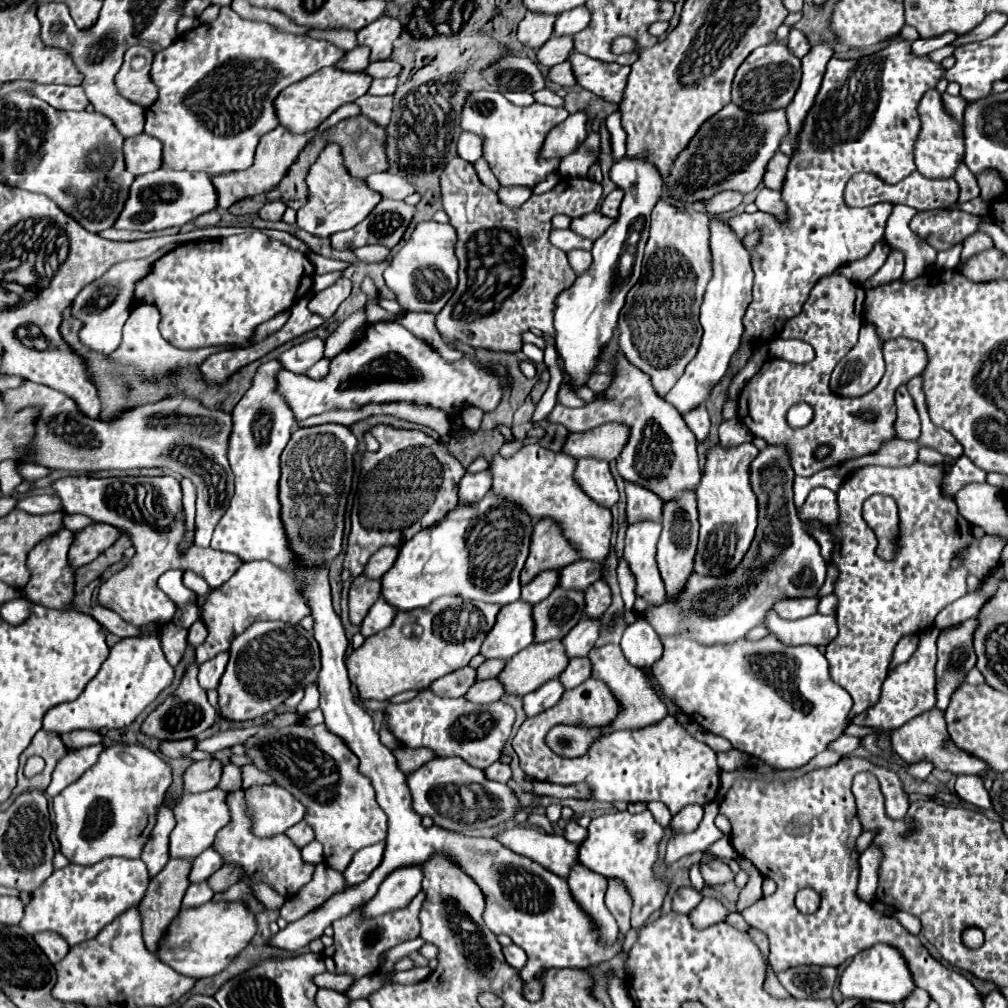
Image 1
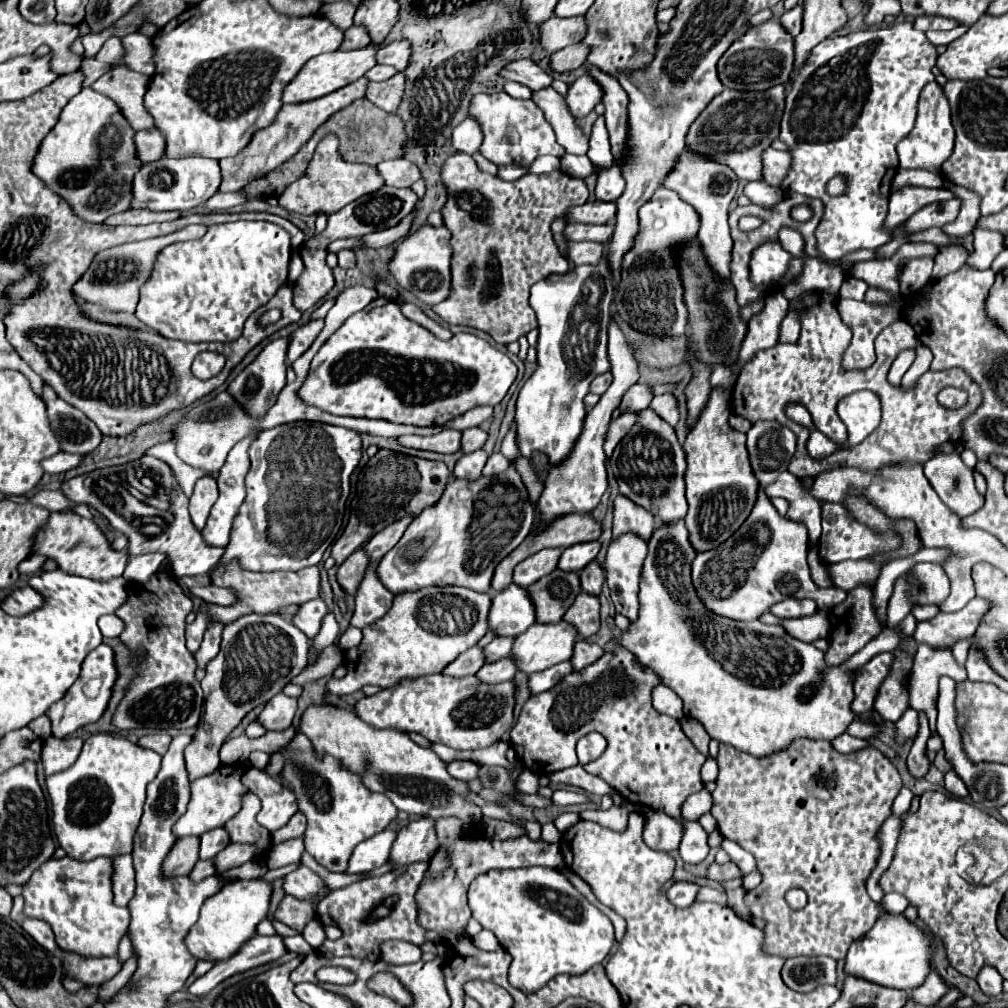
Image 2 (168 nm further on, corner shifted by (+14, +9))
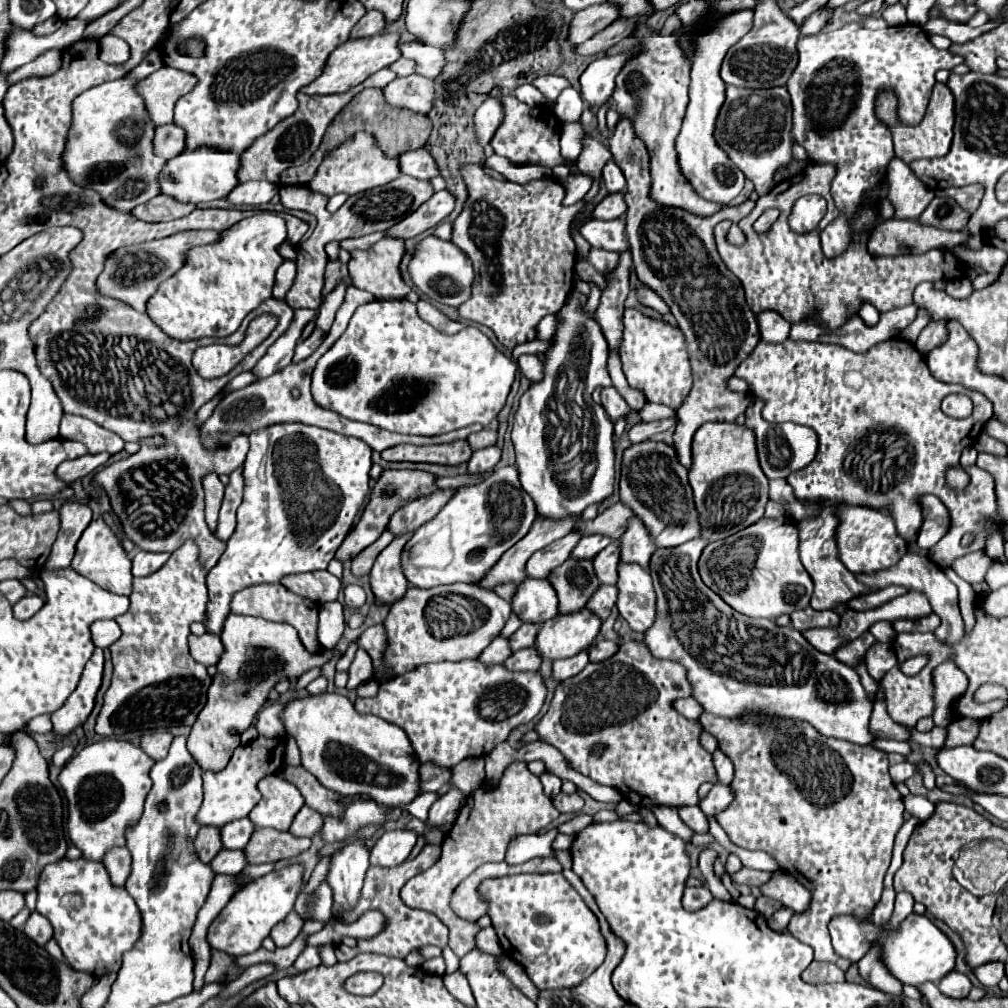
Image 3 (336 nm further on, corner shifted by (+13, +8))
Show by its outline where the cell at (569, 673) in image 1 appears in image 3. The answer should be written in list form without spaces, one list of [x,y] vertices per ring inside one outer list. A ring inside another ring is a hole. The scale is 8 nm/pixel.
[[[599,641],[599,643],[595,643],[595,645],[591,645],[591,647],[587,649],[589,661],[591,661],[591,663],[605,661],[605,659],[609,659],[611,655],[615,655],[617,647],[619,647],[619,645],[617,645],[615,641]]]

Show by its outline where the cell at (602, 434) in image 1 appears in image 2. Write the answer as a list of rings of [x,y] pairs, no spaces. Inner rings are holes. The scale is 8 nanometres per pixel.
[[[620,414],[618,418],[612,420],[610,424],[610,436],[606,436],[606,444],[604,444],[604,452],[606,456],[612,456],[616,444],[630,432],[630,428],[638,422],[636,414]]]

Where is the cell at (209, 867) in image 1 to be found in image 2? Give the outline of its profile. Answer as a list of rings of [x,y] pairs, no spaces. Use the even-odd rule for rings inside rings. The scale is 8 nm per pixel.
[[[214,828],[206,834],[202,834],[202,856],[200,856],[200,860],[214,858],[228,844],[230,844],[230,834],[226,832],[226,828]]]

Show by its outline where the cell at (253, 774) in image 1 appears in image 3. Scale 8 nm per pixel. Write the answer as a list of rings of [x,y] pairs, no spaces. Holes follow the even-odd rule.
[[[321,693],[303,699],[295,699],[287,703],[283,711],[285,729],[295,737],[301,751],[301,765],[313,773],[327,789],[337,791],[341,795],[369,795],[373,801],[381,805],[409,805],[419,793],[419,759],[411,749],[411,741],[405,737],[403,729],[383,721],[375,715],[361,715],[353,707],[353,703],[337,693]]]

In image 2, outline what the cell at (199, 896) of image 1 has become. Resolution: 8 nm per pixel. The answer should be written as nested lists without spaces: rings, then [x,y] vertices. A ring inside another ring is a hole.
[[[198,860],[198,864],[194,866],[194,870],[190,872],[190,880],[204,880],[208,876],[216,874],[216,866],[214,866],[214,860]]]

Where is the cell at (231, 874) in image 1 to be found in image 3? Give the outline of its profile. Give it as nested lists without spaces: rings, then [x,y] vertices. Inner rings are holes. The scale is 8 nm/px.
[[[257,829],[251,835],[251,841],[245,845],[243,853],[247,863],[273,863],[281,859],[289,859],[307,851],[311,839],[293,837],[291,833],[281,833],[275,829]]]

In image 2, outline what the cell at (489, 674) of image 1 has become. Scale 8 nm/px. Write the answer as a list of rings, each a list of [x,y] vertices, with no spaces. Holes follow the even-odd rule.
[[[498,636],[498,638],[494,638],[494,640],[484,648],[486,662],[494,662],[494,660],[500,660],[500,658],[510,656],[510,650],[512,650],[514,640],[516,640],[516,638],[510,638],[510,636]]]

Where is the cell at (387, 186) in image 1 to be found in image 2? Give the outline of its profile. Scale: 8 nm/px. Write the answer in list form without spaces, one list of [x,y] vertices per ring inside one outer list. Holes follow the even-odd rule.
[[[406,158],[380,162],[376,168],[384,176],[386,184],[394,184],[396,188],[408,188],[416,180],[420,180],[418,166],[414,162],[410,162],[410,160],[406,160]]]

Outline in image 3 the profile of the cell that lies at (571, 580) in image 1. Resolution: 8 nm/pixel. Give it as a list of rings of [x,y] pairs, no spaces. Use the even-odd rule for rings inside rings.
[[[589,535],[581,537],[581,541],[575,545],[571,559],[593,559],[601,549],[605,549],[611,543],[609,537],[605,535]]]

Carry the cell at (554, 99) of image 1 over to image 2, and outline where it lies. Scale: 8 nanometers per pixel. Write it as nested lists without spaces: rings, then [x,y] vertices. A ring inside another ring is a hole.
[[[544,88],[534,92],[532,100],[542,108],[546,120],[552,124],[556,132],[558,144],[568,154],[586,154],[588,152],[588,136],[578,128],[572,112],[568,110],[568,104],[564,96],[560,96],[554,88]]]

